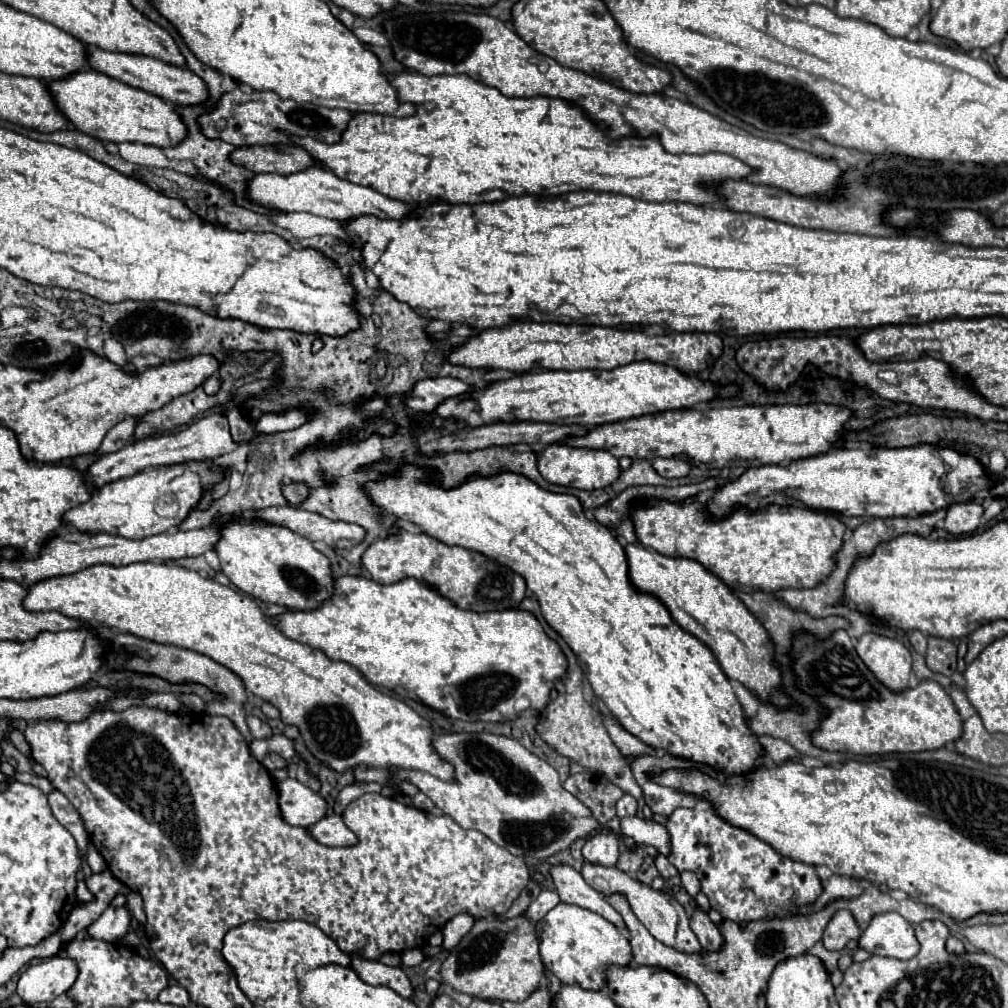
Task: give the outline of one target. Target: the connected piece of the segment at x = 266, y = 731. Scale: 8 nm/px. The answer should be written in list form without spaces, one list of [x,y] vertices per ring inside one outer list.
[[[251,717],[251,719],[249,719],[249,731],[251,731],[251,735],[253,735],[255,739],[265,739],[265,737],[271,735],[271,727],[265,725],[265,723],[263,723],[261,719],[257,719],[257,717]]]

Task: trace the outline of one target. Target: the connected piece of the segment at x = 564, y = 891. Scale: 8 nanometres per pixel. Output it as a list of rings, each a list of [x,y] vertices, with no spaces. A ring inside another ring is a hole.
[[[553,865],[549,869],[549,877],[563,903],[571,903],[595,911],[603,915],[607,921],[611,921],[615,927],[625,927],[621,915],[605,901],[601,893],[597,893],[591,885],[587,885],[581,873],[575,871],[571,865]]]

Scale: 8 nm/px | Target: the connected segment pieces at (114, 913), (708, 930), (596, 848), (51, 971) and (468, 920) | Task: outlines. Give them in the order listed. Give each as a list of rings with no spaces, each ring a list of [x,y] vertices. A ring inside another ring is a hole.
[[[107,907],[107,911],[103,911],[103,915],[87,927],[87,933],[93,939],[115,943],[127,933],[129,923],[131,923],[131,915],[125,907]]]
[[[697,909],[691,917],[691,929],[697,935],[699,943],[703,945],[703,949],[707,953],[715,953],[719,951],[719,947],[723,945],[723,935],[719,931],[719,927],[715,923],[711,923],[711,919],[707,917],[707,913],[703,913],[701,909]]]
[[[597,833],[589,841],[585,841],[581,855],[589,863],[611,867],[619,857],[619,837],[615,833]]]
[[[49,957],[37,965],[27,967],[17,983],[17,995],[27,1005],[51,1003],[55,997],[67,993],[77,979],[77,965],[73,959]]]
[[[467,913],[453,917],[443,927],[443,947],[445,949],[453,949],[463,939],[463,935],[467,935],[471,931],[473,923],[475,923],[475,917],[473,915],[467,915]]]

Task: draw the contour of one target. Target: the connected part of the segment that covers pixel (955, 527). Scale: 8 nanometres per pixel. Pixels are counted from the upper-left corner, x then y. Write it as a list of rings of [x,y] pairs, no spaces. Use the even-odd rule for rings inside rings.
[[[959,503],[947,509],[945,531],[951,535],[969,535],[977,531],[983,521],[983,507],[977,503]]]

